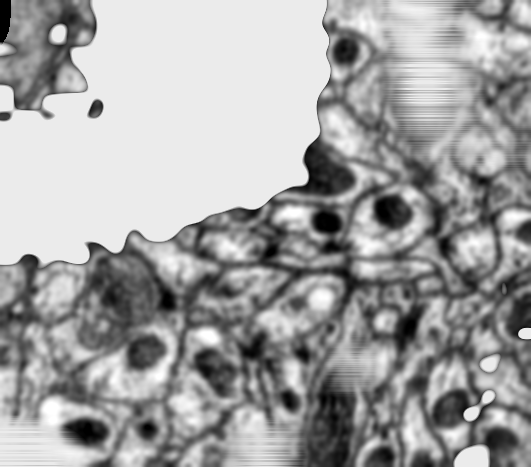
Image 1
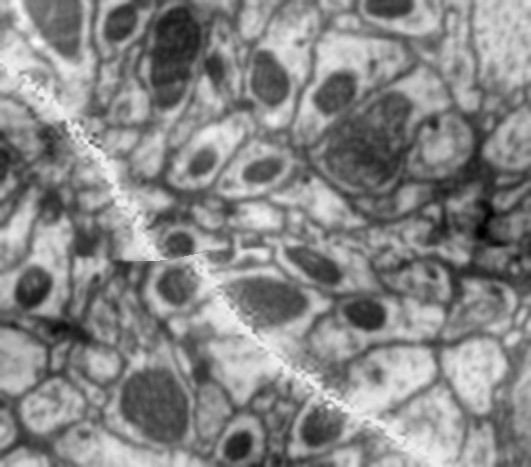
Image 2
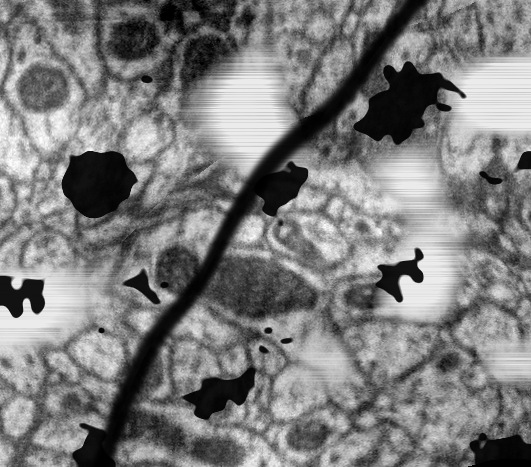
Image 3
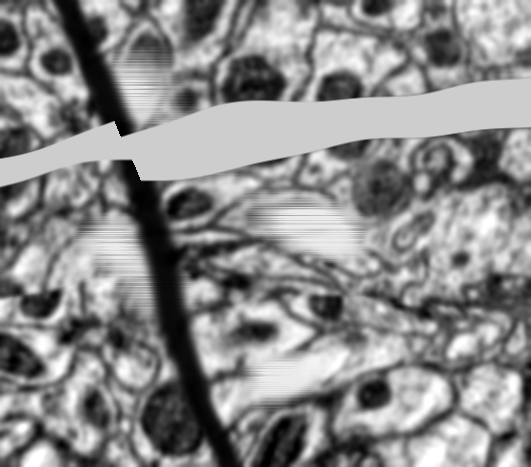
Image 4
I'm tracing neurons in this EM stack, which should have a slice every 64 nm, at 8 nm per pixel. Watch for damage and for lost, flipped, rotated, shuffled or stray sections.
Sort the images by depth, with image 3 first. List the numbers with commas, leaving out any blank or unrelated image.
3, 1, 2, 4

